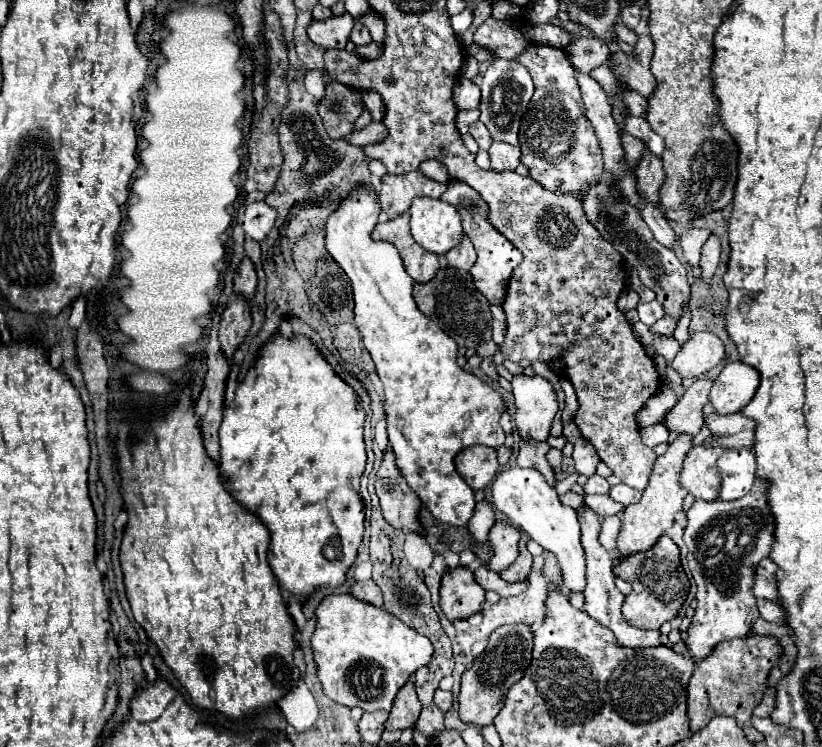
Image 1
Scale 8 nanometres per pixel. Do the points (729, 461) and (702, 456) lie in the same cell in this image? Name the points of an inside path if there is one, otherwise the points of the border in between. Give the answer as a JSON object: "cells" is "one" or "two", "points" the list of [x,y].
{"cells":"two","points":[[719,499],[720,483],[719,475],[717,473],[717,461],[721,454],[725,452],[725,449]]}

